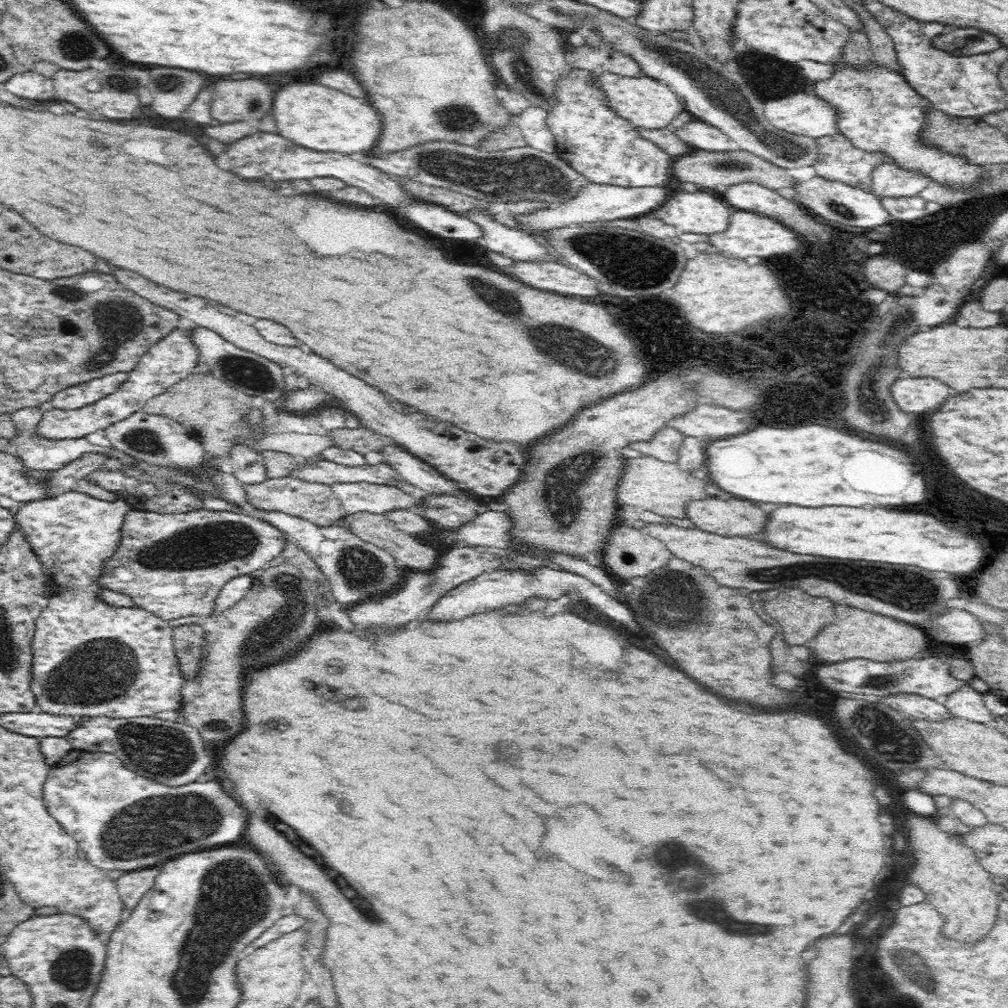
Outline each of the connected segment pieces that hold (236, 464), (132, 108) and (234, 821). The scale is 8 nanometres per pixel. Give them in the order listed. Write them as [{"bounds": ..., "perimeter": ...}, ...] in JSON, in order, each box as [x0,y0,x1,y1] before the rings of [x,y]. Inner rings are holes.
[{"bounds":[227,445,269,487],"perimeter":[[[238,445],[229,454],[227,467],[238,482],[251,487],[269,479],[261,452],[256,452],[245,445]]]},{"bounds":[51,68,142,120],"perimeter":[[[88,68],[78,72],[68,70],[59,70],[51,77],[53,82],[53,89],[56,90],[55,98],[58,100],[66,100],[72,106],[76,106],[78,110],[84,110],[88,114],[94,114],[96,110],[100,109],[101,114],[112,120],[134,120],[142,116],[142,106],[140,100],[132,93],[130,88],[138,86],[138,80],[127,76],[124,73],[124,68],[121,70],[121,75],[108,76],[108,80],[104,80],[96,70]]]},{"bounds":[43,749,242,871],"perimeter":[[[72,749],[58,763],[50,766],[43,786],[44,804],[61,827],[77,842],[83,859],[103,871],[152,869],[184,854],[202,852],[214,848],[214,844],[230,844],[242,832],[242,810],[220,790],[216,782],[198,782],[169,785],[125,767],[125,764],[110,753],[88,752]]]}]

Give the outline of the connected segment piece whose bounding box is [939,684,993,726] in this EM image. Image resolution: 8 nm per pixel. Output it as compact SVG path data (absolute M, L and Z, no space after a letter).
M961 684L956 690L941 696L939 701L947 708L947 712L955 717L964 717L993 726L992 714L984 708L981 694L967 684Z

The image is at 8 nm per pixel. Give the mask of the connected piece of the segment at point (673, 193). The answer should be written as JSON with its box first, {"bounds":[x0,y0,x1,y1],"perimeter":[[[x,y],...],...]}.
{"bounds":[649,190,732,234],"perimeter":[[[669,190],[666,200],[649,214],[661,220],[664,224],[677,228],[679,233],[693,232],[694,234],[700,234],[722,232],[726,228],[728,215],[732,211],[727,204],[716,200],[712,194],[706,191],[685,192],[682,190]]]}

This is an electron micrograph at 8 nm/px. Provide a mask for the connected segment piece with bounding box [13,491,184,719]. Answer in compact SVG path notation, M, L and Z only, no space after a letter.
M70 491L54 498L38 500L37 503L15 506L17 509L13 511L13 516L26 531L30 546L41 560L48 579L66 587L60 596L52 595L48 606L41 611L31 641L31 691L37 700L37 710L53 715L102 715L117 719L154 717L157 712L164 710L179 710L184 679L173 649L169 624L136 607L112 608L93 599L93 594L100 588L95 588L91 582L101 562L113 552L122 519L132 508L131 503L125 498L105 501Z

